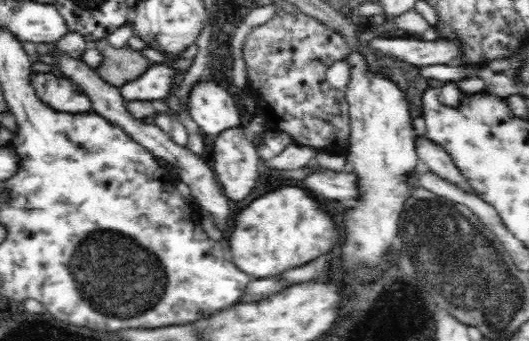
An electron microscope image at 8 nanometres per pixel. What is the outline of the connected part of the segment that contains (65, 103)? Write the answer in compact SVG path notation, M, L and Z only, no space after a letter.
M32 69L31 80L41 102L53 110L67 113L95 112L88 95L69 77Z

